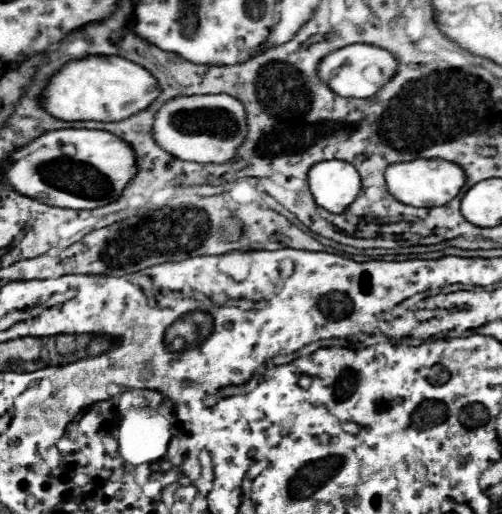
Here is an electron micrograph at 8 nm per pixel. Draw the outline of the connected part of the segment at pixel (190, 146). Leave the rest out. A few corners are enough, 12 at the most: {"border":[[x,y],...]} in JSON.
{"border":[[231,95],[177,97],[155,141],[183,161],[223,165],[249,135]]}

